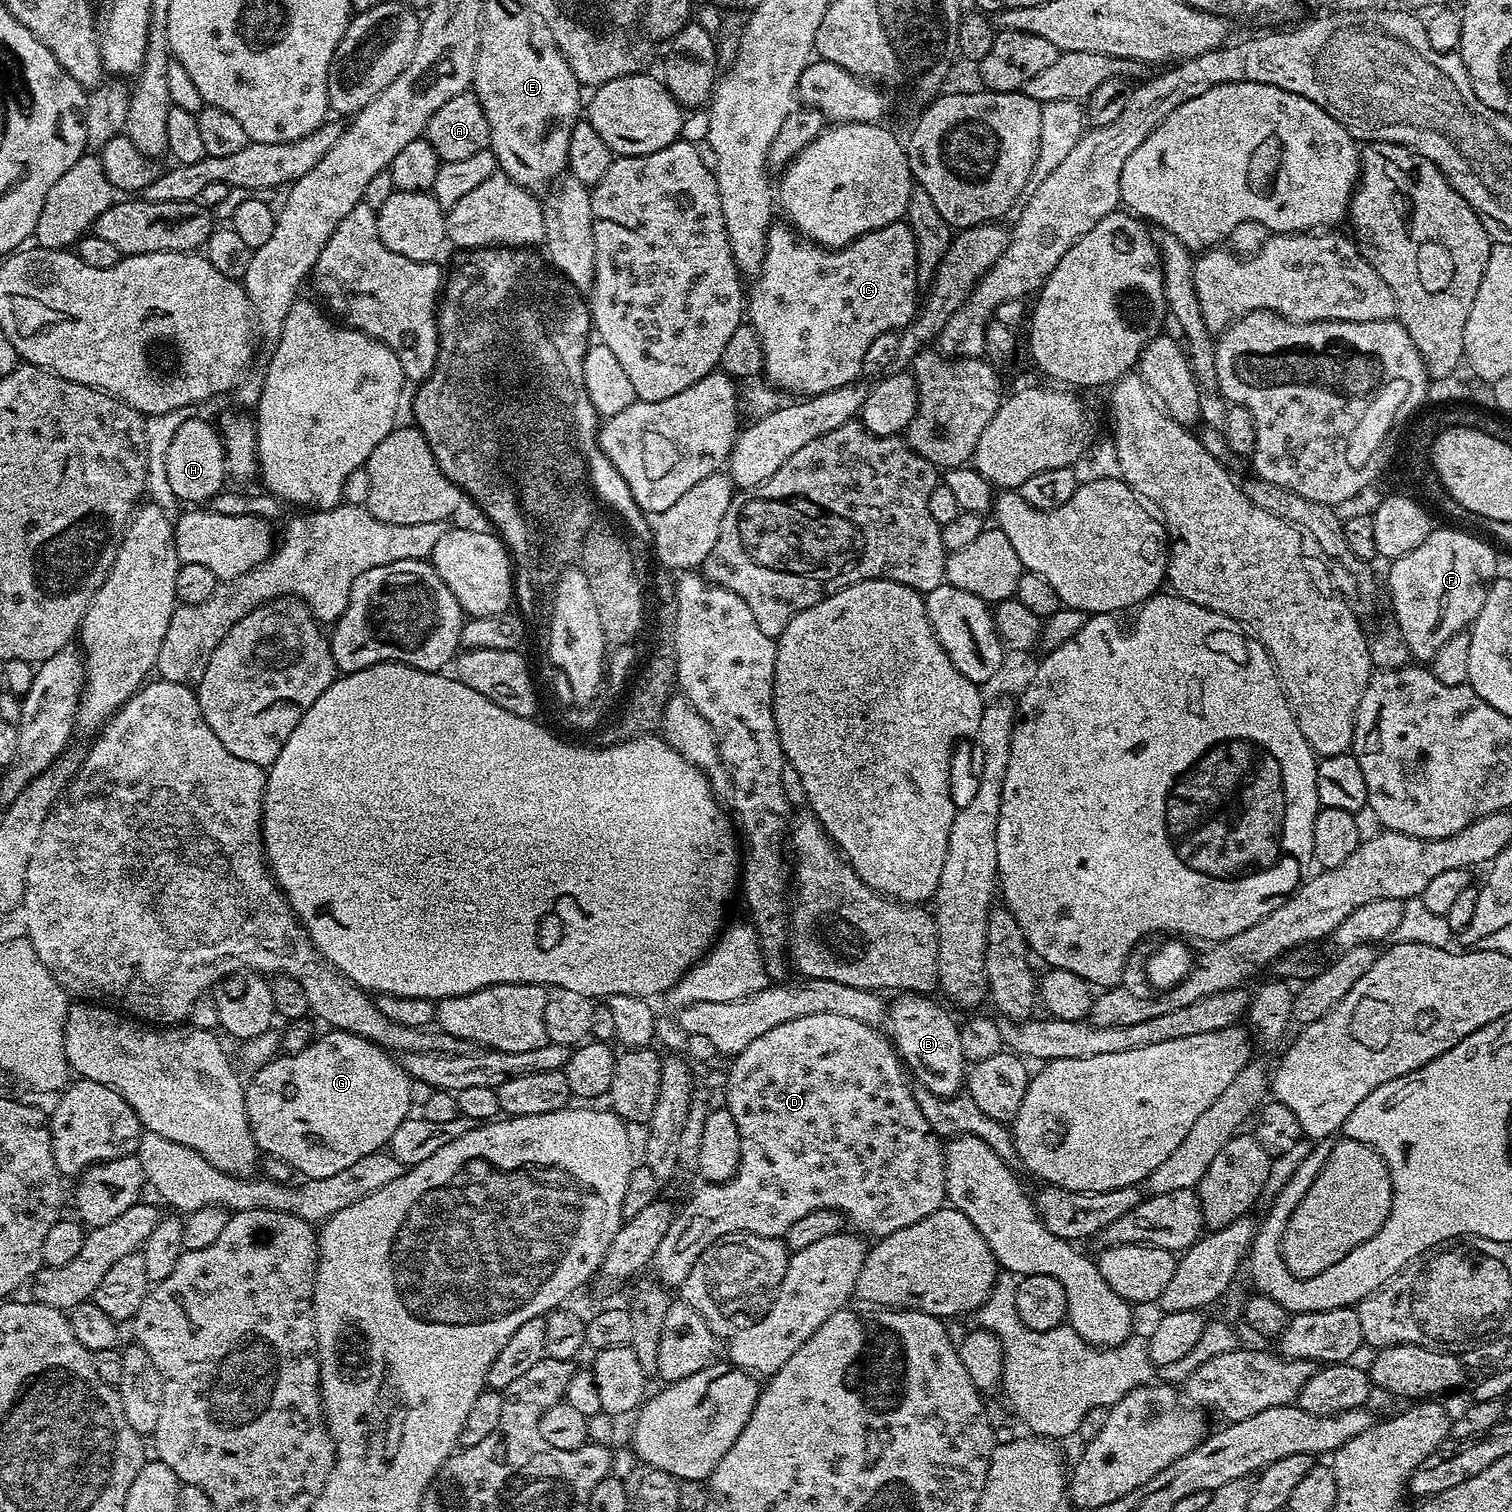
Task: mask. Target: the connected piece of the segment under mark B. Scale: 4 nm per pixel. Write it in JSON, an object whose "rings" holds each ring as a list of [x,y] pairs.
{"rings":[[[905,991],[897,996],[900,997],[893,1004],[891,1001],[886,1012],[887,1031],[896,1045],[896,1053],[921,1087],[939,1096],[957,1095],[966,1080],[966,1061],[962,1054],[958,1020],[946,1009],[939,1008],[931,995]]]}

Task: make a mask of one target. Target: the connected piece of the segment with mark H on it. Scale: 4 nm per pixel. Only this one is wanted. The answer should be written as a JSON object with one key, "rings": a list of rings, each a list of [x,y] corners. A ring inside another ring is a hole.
{"rings":[[[196,416],[184,418],[166,454],[166,471],[170,487],[180,502],[200,506],[212,501],[225,487],[226,481],[224,444],[220,441],[217,425],[213,421],[211,424],[208,420],[199,420]]]}

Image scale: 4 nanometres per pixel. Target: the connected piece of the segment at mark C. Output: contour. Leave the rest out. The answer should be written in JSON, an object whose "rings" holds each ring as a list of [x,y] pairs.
{"rings":[[[907,222],[887,224],[873,232],[867,232],[846,245],[845,248],[821,248],[820,245],[812,243],[811,240],[798,238],[787,223],[777,223],[768,229],[768,237],[764,246],[764,260],[759,266],[757,279],[746,292],[746,320],[761,342],[761,352],[764,355],[763,375],[768,375],[768,380],[773,384],[773,389],[781,388],[784,392],[797,392],[800,398],[809,398],[822,394],[824,391],[836,390],[838,387],[851,384],[861,375],[863,366],[863,354],[870,347],[870,342],[883,332],[896,332],[907,328],[908,323],[915,318],[918,311],[918,300],[916,304],[916,243],[914,234]]]}

